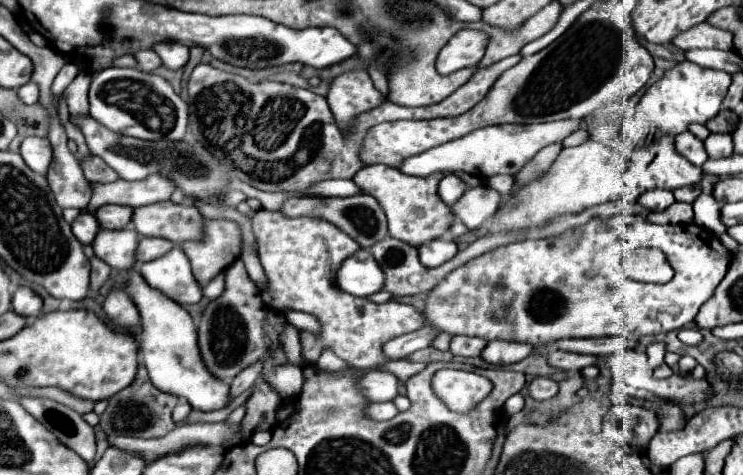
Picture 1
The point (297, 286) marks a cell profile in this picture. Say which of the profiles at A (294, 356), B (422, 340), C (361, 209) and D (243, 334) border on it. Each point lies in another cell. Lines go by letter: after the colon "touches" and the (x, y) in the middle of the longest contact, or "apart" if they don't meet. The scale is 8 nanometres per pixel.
A: touches (301, 348)
B: touches (398, 336)
C: touches (328, 222)
D: touches (263, 300)

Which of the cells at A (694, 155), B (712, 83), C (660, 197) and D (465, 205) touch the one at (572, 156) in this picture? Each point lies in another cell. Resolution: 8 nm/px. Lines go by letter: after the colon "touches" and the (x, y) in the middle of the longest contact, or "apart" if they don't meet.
A: touches (682, 154)
B: touches (667, 133)
C: touches (654, 189)
D: touches (496, 211)

